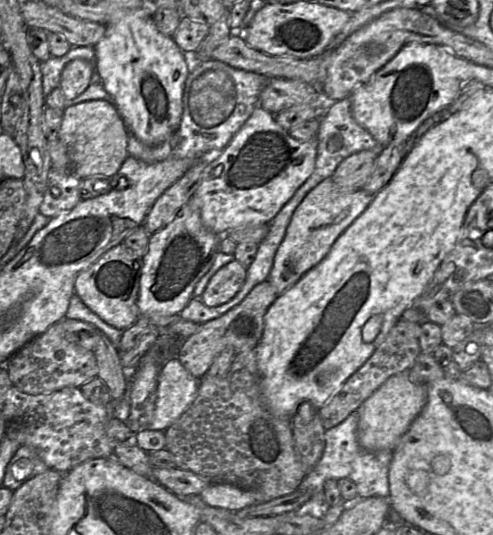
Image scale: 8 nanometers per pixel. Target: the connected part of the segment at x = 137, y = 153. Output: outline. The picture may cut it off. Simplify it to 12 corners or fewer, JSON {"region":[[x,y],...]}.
{"region":[[213,58],[191,61],[183,113],[146,163],[221,152],[260,106],[270,78]]}

